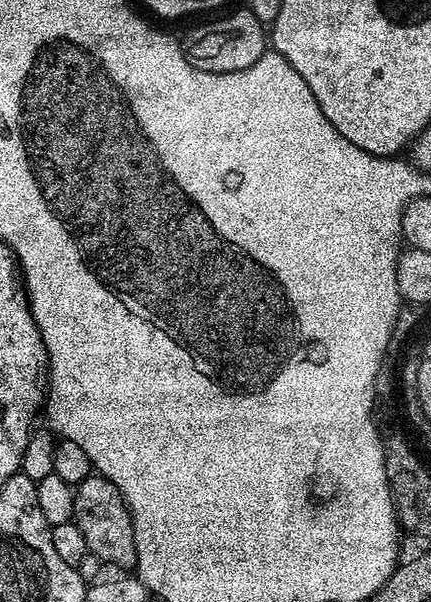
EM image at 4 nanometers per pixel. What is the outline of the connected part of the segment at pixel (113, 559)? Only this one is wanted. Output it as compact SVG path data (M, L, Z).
M94 472L74 491L74 523L84 532L89 553L95 554L107 567L136 567L136 540L132 528L130 509L121 492L107 478Z

